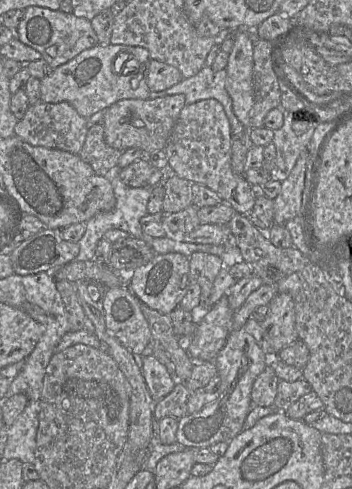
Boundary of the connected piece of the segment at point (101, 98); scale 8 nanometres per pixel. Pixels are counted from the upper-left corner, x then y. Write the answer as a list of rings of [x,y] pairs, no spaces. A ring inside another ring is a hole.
[[[97,45],[86,49],[67,63],[53,69],[40,80],[40,100],[46,103],[69,103],[84,118],[105,110],[112,104],[125,99],[149,99],[147,85],[148,67],[151,61],[146,48],[127,45]],[[121,53],[128,53],[139,63],[137,72],[120,74],[114,72],[114,61]]]

